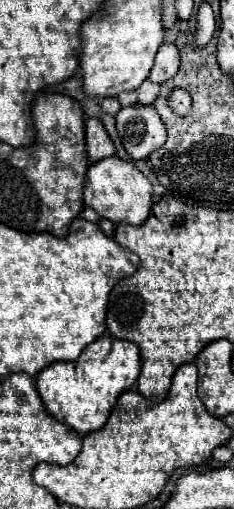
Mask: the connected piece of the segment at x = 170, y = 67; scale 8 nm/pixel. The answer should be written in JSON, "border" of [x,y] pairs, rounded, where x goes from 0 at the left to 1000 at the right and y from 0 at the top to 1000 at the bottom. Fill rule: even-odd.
{"border":[[[697,84],[671,100],[671,112],[662,112],[662,128],[637,143],[637,155],[654,163],[697,163],[714,155],[731,155],[748,143],[756,143],[756,132],[765,132],[765,100],[739,84]]]}

